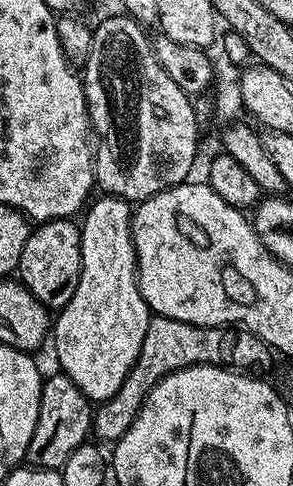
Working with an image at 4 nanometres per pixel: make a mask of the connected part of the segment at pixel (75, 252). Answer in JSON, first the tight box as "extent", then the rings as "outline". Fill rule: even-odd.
{"extent":[17,218,82,309],"outline":[[[69,218],[37,224],[24,245],[24,253],[20,253],[17,278],[47,309],[61,309],[68,305],[68,301],[72,301],[72,293],[76,293],[76,285],[80,285],[82,229],[74,222]]]}

